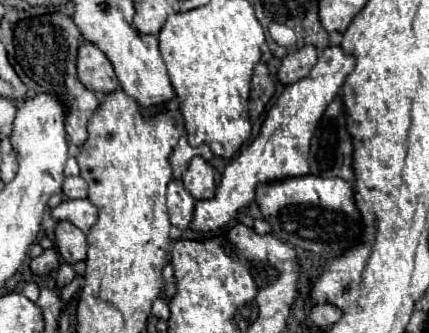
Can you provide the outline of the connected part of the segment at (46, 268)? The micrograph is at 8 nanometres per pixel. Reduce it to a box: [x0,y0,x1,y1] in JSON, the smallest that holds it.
[31,250,59,274]

